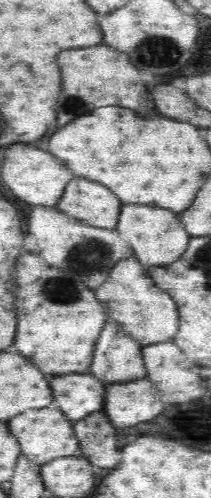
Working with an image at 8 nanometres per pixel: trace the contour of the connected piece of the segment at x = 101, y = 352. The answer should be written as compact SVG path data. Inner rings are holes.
M107 316L91 351L88 372L103 384L124 383L146 376L140 353L141 344L119 329L119 324Z

